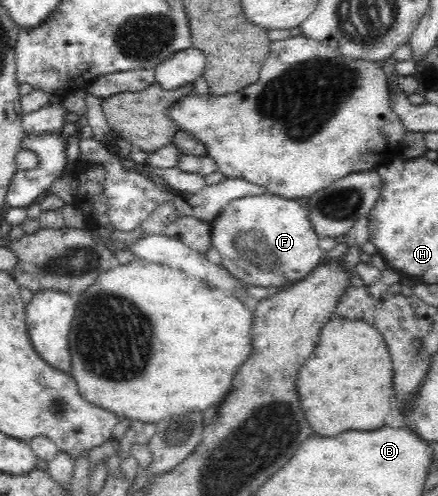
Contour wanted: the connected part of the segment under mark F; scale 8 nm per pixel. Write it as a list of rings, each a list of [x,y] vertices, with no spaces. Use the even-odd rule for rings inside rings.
[[[276,194],[230,201],[211,222],[210,233],[211,245],[219,251],[223,267],[245,285],[282,290],[308,276],[323,259],[308,208]]]

